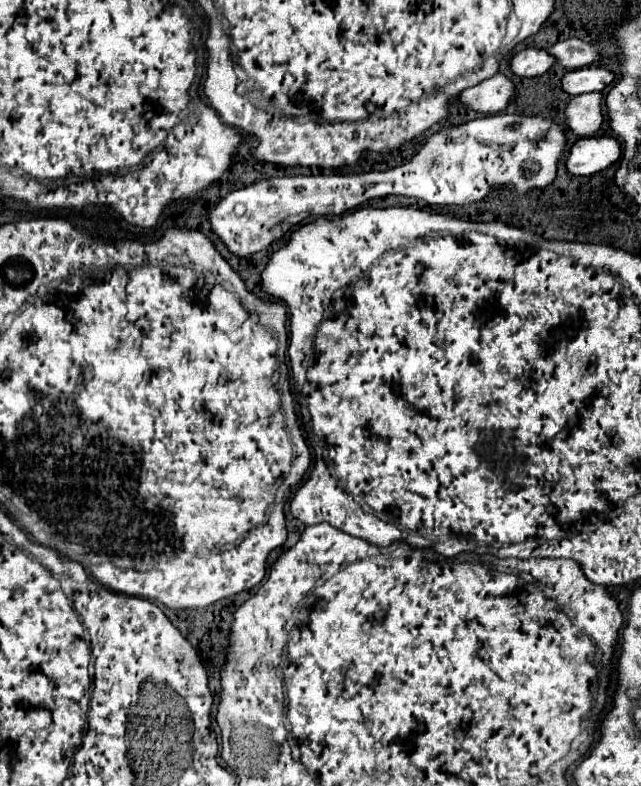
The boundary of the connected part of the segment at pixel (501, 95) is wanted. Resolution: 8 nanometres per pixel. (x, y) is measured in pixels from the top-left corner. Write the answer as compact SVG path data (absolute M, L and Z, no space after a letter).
M496 74L472 88L466 88L460 94L460 102L480 114L498 114L508 106L512 96L514 82L504 74Z

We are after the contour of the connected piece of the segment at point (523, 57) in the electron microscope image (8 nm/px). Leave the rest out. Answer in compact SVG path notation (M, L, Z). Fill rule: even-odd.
M526 48L518 54L514 54L514 58L510 62L510 68L516 76L534 78L534 76L546 74L554 64L556 64L556 58L552 54L548 54L546 50Z

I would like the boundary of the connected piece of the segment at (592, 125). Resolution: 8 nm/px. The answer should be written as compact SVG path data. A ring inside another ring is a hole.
M602 92L574 96L566 108L566 126L578 136L594 136L602 122Z

